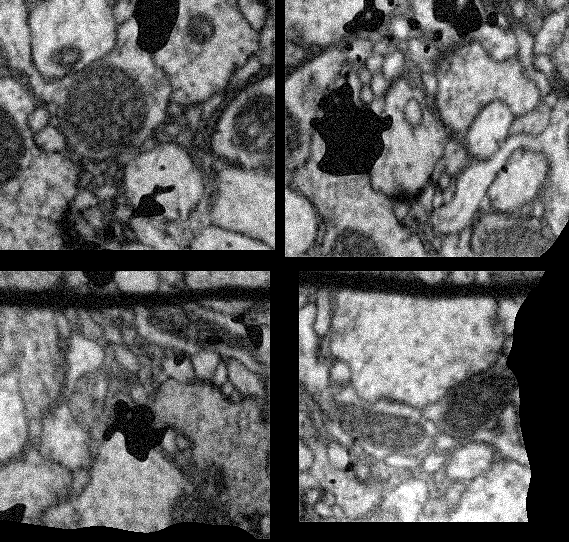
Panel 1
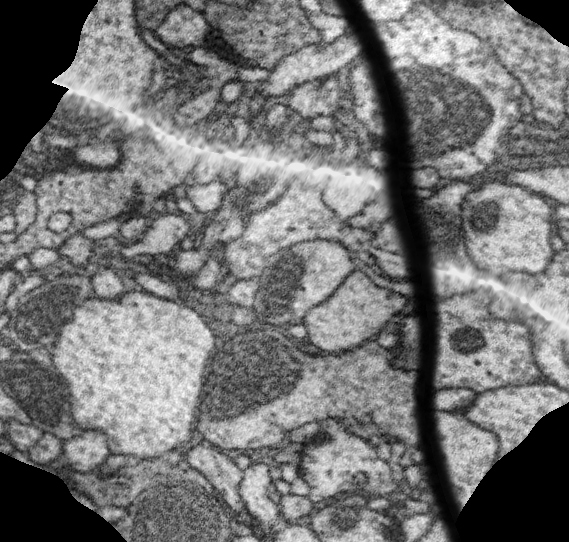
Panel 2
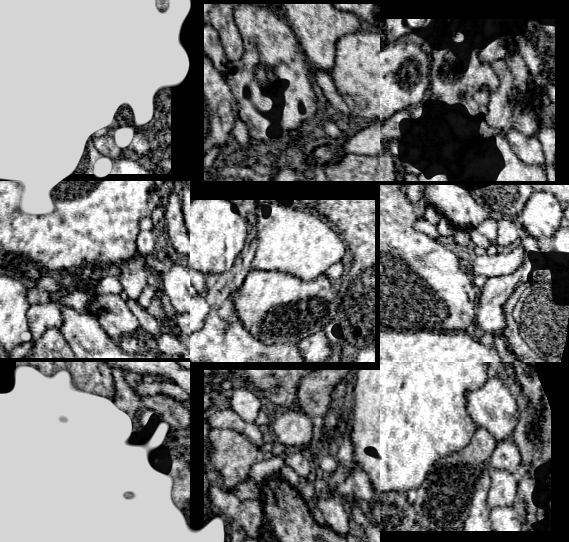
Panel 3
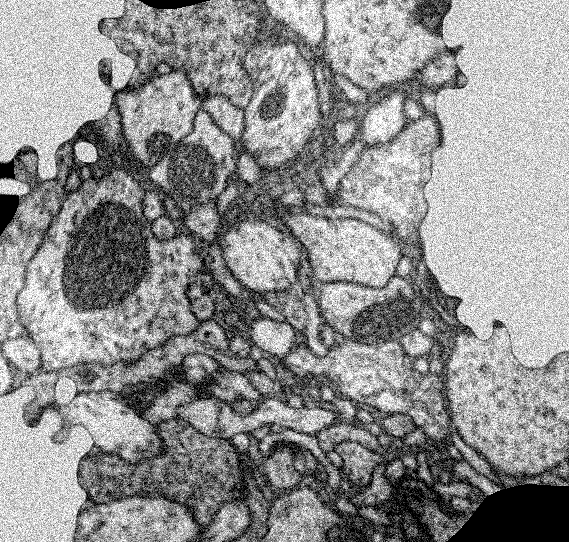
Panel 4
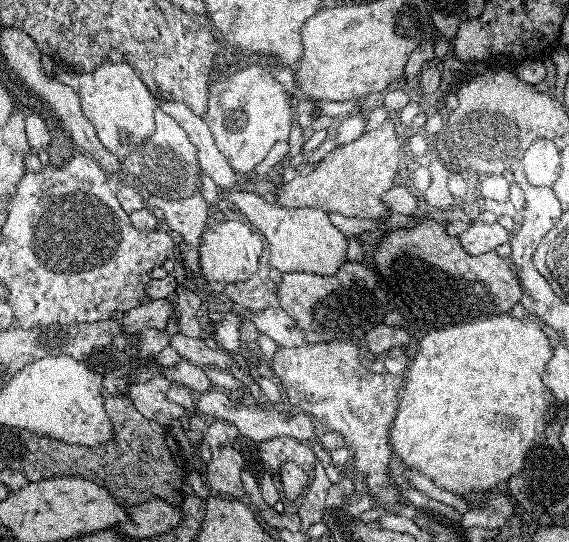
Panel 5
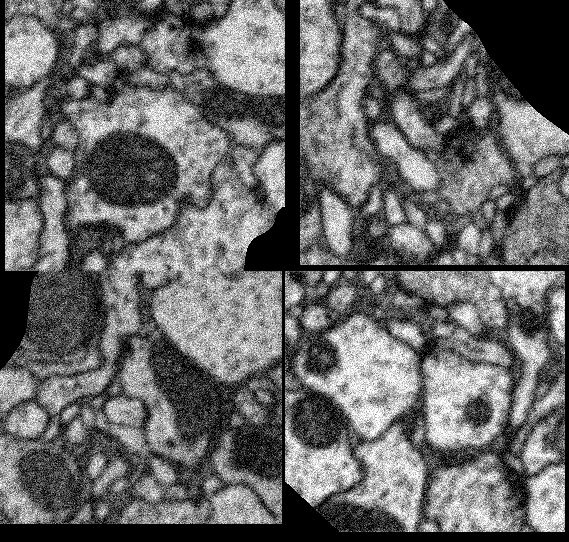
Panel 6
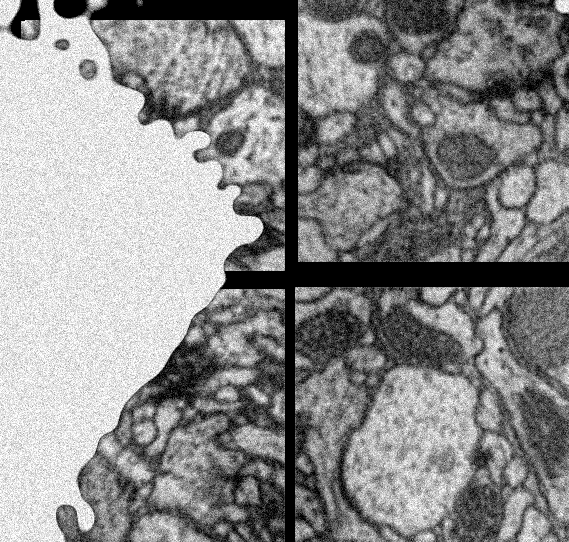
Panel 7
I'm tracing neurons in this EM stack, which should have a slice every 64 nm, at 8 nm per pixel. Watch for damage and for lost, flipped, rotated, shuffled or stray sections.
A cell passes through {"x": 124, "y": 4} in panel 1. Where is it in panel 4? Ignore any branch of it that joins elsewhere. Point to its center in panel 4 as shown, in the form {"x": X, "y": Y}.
{"x": 230, "y": 120}

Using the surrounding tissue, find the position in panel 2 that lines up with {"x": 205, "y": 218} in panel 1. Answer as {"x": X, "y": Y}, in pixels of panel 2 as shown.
{"x": 362, "y": 266}

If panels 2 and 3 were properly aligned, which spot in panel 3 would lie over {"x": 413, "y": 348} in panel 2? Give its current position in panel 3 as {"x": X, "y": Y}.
{"x": 329, "y": 168}

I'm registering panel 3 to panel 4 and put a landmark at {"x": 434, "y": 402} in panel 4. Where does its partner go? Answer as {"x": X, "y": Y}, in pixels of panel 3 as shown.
{"x": 334, "y": 407}

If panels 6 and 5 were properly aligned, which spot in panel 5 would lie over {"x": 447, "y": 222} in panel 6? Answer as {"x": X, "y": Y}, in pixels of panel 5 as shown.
{"x": 207, "y": 400}

